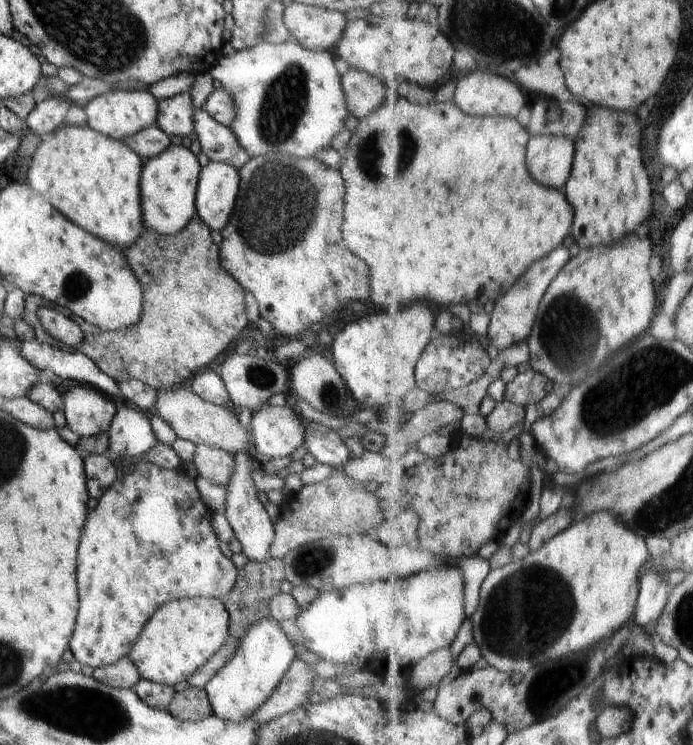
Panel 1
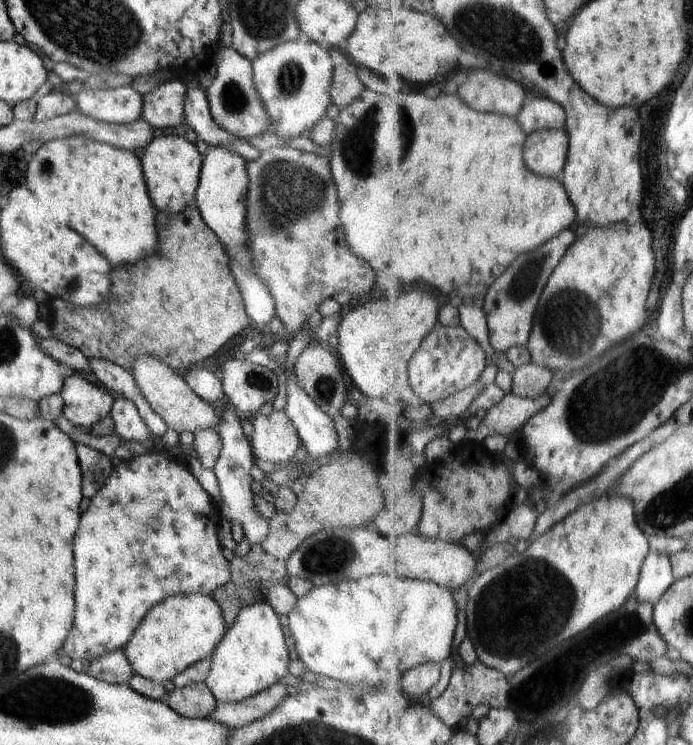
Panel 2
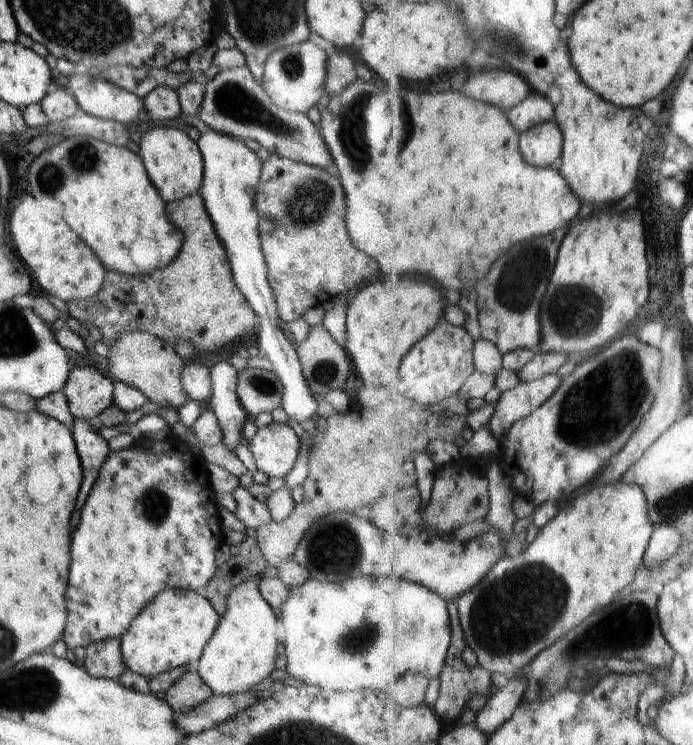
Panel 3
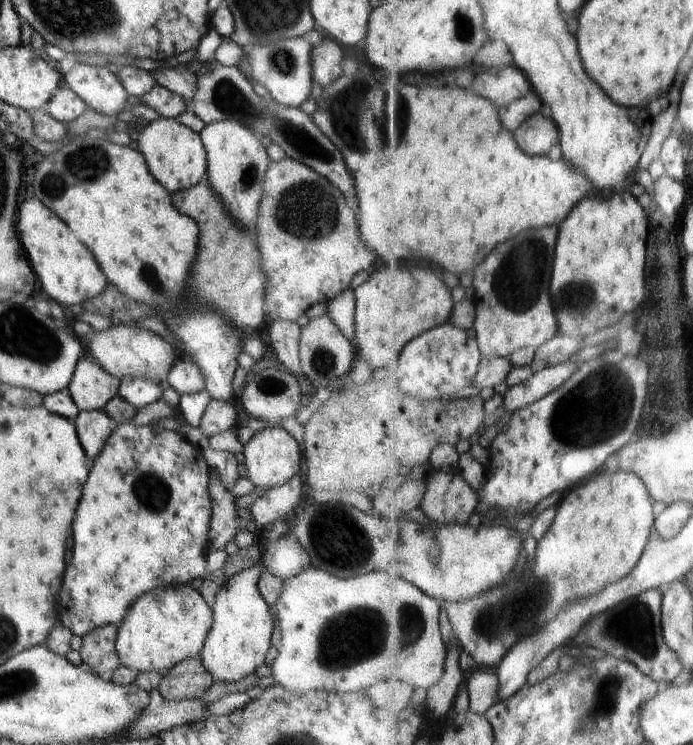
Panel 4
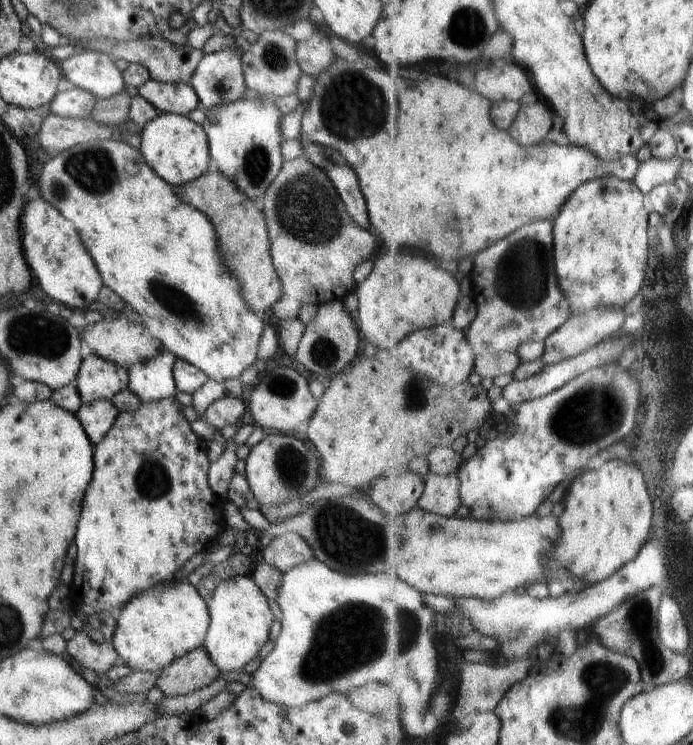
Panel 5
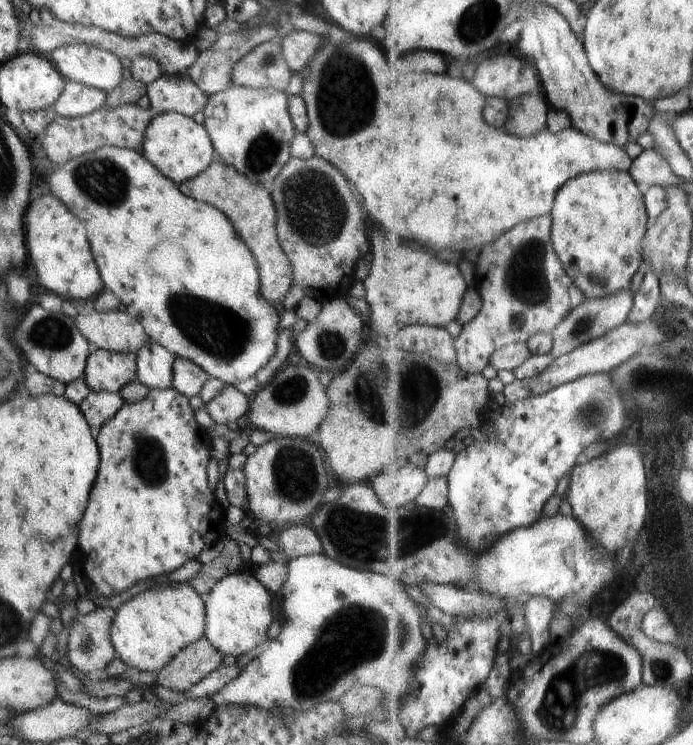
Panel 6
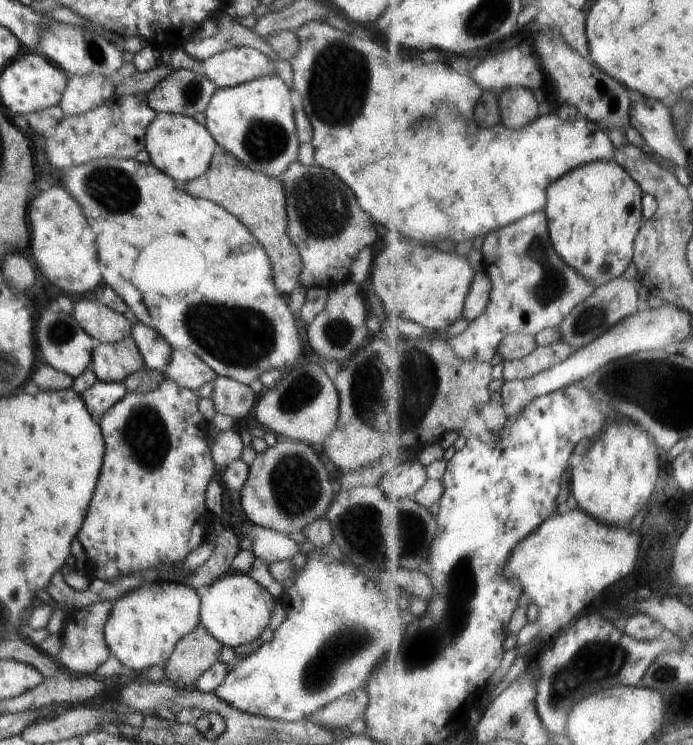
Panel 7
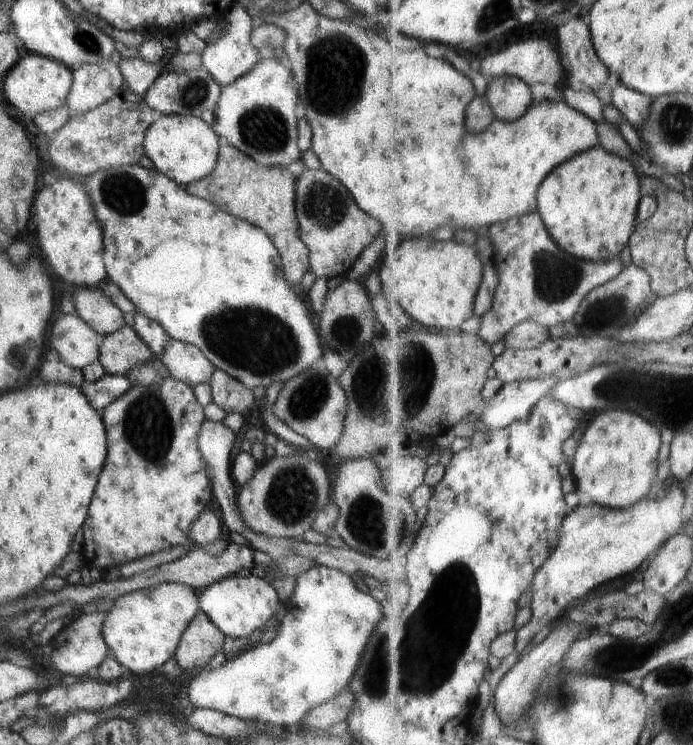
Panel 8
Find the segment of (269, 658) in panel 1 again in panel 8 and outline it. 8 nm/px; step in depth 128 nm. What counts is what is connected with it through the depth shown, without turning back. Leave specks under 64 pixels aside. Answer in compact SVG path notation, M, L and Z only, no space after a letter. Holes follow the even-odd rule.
M252 573L245 577L230 575L218 579L204 588L197 599L199 610L206 614L206 618L213 620L226 637L235 639L248 638L257 630L264 631L264 624L283 609L282 601L269 579L256 577Z

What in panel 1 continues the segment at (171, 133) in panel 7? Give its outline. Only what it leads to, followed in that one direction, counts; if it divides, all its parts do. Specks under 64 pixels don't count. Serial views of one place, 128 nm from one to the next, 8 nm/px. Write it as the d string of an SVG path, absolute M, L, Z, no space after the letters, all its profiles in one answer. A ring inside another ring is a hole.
M170 145L162 154L149 158L143 166L140 176L140 202L142 207L142 224L144 224L144 233L146 230L158 234L158 236L174 236L180 230L184 230L190 220L197 216L196 210L196 191L201 166L197 157L186 146Z

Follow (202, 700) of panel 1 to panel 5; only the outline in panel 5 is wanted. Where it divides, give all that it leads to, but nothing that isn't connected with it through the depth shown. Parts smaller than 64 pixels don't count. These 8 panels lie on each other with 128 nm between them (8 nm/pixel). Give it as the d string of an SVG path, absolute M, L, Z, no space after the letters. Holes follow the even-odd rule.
M203 646L174 660L156 674L157 687L165 697L192 693L210 685L222 672L214 664Z

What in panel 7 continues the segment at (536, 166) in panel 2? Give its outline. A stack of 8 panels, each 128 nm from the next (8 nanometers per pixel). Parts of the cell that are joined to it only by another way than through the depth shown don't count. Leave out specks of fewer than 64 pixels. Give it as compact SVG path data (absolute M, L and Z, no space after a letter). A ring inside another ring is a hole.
M510 87L499 92L502 122L510 128L523 128L540 117L540 102L531 89Z

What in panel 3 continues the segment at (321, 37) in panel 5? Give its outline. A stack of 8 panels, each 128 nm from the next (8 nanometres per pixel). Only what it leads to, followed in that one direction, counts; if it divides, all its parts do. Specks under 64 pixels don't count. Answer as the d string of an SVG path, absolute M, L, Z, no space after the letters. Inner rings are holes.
M334 50L326 58L325 94L332 98L342 93L355 79L361 76L360 70L354 68L354 60L346 50Z

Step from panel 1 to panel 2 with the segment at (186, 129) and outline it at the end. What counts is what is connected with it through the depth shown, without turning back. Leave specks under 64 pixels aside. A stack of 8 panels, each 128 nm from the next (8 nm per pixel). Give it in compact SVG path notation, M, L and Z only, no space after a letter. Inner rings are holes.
M181 79L168 81L141 95L142 116L152 128L176 128L184 122L187 85Z

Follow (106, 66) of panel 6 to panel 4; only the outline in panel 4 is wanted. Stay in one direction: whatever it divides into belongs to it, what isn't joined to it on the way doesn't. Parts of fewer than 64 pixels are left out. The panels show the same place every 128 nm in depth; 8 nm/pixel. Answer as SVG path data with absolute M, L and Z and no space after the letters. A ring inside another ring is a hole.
M75 63L70 70L62 69L62 81L98 113L117 116L126 109L127 91L107 67Z

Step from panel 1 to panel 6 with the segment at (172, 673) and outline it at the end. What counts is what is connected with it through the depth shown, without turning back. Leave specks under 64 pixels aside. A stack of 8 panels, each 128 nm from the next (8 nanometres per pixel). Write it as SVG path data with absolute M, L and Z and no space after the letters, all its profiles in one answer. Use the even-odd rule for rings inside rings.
M159 584L140 592L124 602L117 610L111 628L109 640L117 658L131 668L156 674L182 648L197 642L205 632L205 605L202 598L187 584Z

